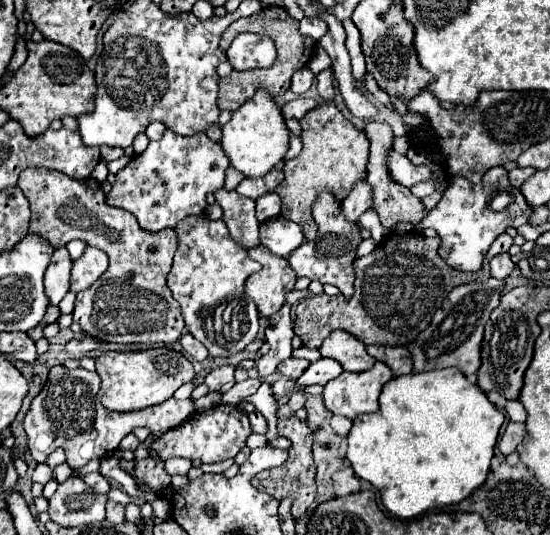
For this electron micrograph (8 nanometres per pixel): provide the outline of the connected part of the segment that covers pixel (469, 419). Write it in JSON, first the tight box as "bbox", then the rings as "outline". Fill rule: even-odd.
{"bbox":[347,369,505,519],"outline":[[[435,369],[393,377],[383,385],[379,405],[377,413],[359,415],[353,421],[347,435],[347,459],[359,479],[369,481],[379,492],[385,491],[382,503],[390,514],[399,519],[413,519],[429,509],[459,503],[486,480],[505,417],[459,369]]]}

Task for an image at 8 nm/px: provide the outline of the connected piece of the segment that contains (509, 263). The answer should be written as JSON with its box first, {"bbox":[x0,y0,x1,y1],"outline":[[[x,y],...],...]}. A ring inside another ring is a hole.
{"bbox":[489,253,515,279],"outline":[[[499,253],[499,255],[495,255],[495,257],[489,261],[489,267],[491,267],[491,277],[495,277],[495,279],[505,279],[505,277],[513,271],[515,263],[513,263],[513,259],[511,259],[509,253]]]}

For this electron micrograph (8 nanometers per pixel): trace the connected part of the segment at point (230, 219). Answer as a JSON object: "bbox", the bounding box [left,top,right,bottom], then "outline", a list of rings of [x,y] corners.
{"bbox":[217,191,261,249],"outline":[[[217,191],[217,205],[223,209],[223,221],[231,233],[231,239],[245,249],[261,245],[259,241],[259,221],[255,217],[255,201],[243,199],[235,191]]]}

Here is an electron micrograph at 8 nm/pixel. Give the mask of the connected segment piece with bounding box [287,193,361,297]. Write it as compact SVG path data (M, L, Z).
M327 193L321 195L315 201L313 215L315 215L315 221L319 225L317 237L313 241L305 241L305 245L297 247L289 255L287 261L293 267L293 271L297 273L297 277L307 277L307 279L313 279L313 281L319 281L319 283L337 285L339 291L345 297L351 297L353 279L355 279L355 273L353 273L351 263L355 259L355 249L361 243L359 225L357 223L347 223L347 219L345 219L345 215L341 211L341 205L335 203L335 197L331 197Z

